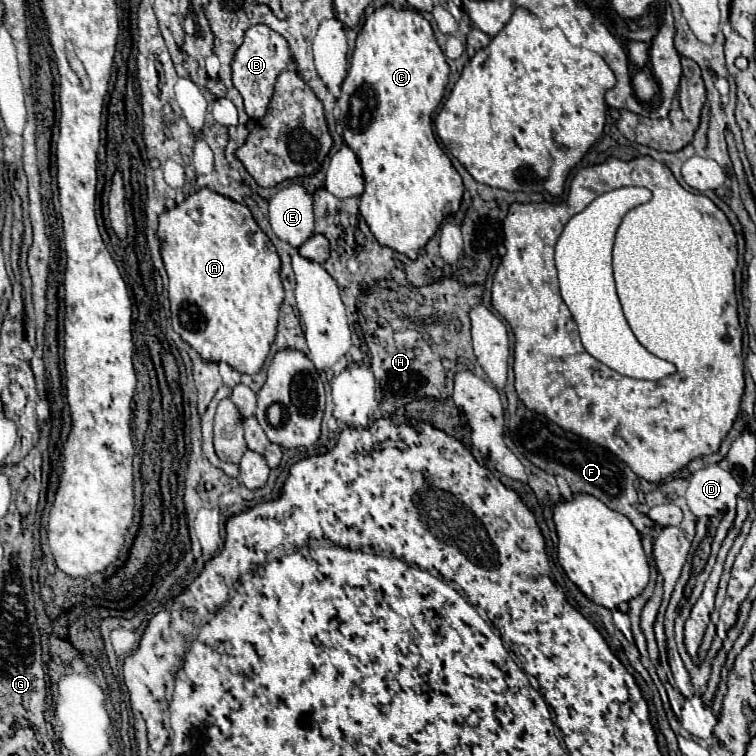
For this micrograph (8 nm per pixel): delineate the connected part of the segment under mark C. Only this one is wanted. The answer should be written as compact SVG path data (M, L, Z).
M385 4L367 16L357 36L347 76L341 84L341 96L337 98L337 118L343 126L343 140L357 154L363 168L365 190L359 202L361 216L379 244L403 252L409 258L417 258L417 250L433 238L443 218L459 210L463 196L461 176L437 144L431 126L431 114L443 98L447 80L449 66L435 40L431 24L417 10Z

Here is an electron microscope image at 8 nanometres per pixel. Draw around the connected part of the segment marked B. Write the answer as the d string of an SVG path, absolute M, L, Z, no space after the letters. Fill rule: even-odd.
M255 24L245 32L243 44L239 46L235 58L233 58L233 86L241 92L245 102L245 112L251 120L259 120L267 112L269 98L273 94L275 78L281 70L287 68L287 62L291 58L289 46L281 34L271 30L265 24Z

